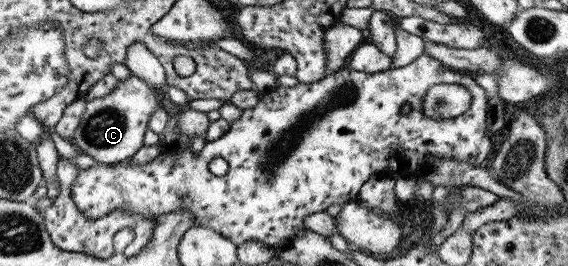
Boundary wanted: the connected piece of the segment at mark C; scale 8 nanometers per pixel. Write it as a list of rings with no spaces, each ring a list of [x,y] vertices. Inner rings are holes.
[[[129,73],[128,78],[124,81],[117,81],[115,87],[107,95],[87,101],[80,122],[77,124],[77,128],[73,130],[71,145],[75,145],[78,152],[89,155],[91,161],[98,164],[117,164],[128,161],[135,151],[143,145],[143,133],[147,127],[149,116],[155,112],[157,107],[160,107],[160,102],[157,101],[157,95],[153,90],[153,87],[149,87],[145,81],[141,81],[139,77]]]

